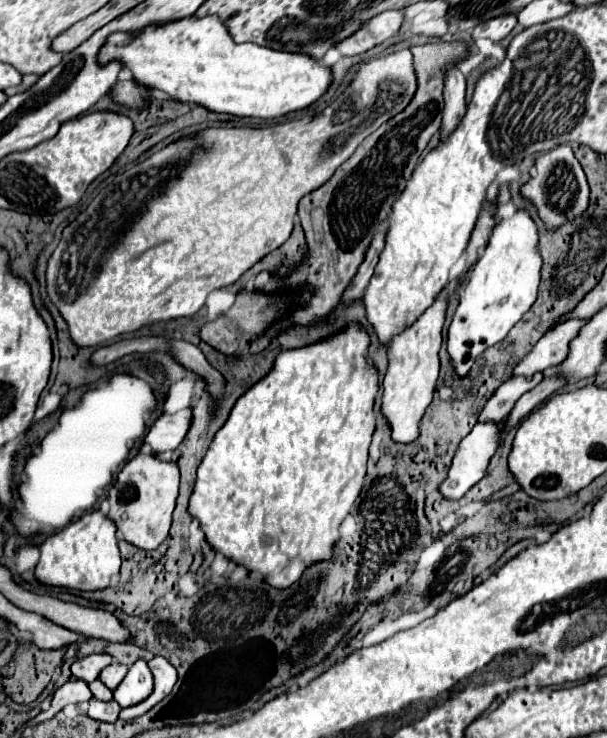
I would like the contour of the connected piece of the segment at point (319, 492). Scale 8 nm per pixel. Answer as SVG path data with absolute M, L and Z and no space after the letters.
M349 325L343 333L333 335L327 341L321 341L317 345L309 345L309 347L303 347L303 349L279 353L271 373L267 377L263 377L261 381L257 381L243 397L239 397L229 419L217 431L215 439L209 445L209 451L207 451L203 463L199 465L197 483L195 483L193 495L189 499L187 513L193 519L199 521L199 527L203 529L207 543L211 545L211 549L215 553L221 553L229 561L233 561L241 567L247 567L253 573L261 573L265 583L269 583L275 589L291 587L295 581L301 579L301 575L305 573L307 567L333 557L333 545L339 541L339 525L349 515L355 499L361 493L363 477L365 477L365 469L367 469L367 449L369 449L369 443L371 443L371 435L375 431L373 401L375 401L375 395L379 391L377 371L365 359L367 347L369 347L367 333L359 325Z

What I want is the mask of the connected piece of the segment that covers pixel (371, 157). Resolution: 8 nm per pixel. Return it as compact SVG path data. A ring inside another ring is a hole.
M437 41L411 47L415 57L415 73L419 79L419 89L413 101L405 111L383 123L377 131L373 131L357 151L335 171L335 175L317 191L305 195L299 201L299 221L305 231L307 253L305 257L291 269L287 279L271 277L271 273L263 273L255 279L255 289L275 291L277 287L295 287L297 283L311 283L315 287L315 295L305 309L299 309L285 325L277 325L251 343L249 353L261 353L269 347L269 343L285 331L289 325L313 325L315 321L323 321L339 303L345 287L355 277L365 251L371 243L371 237L377 225L387 219L393 201L405 189L407 179L411 177L421 151L427 147L433 133L441 127L443 113L443 69L447 65L455 65L457 61L467 57L467 43L463 41Z

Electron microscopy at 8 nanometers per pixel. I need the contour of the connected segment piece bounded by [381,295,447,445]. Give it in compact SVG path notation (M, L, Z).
M437 297L435 303L419 317L419 321L397 335L389 347L389 365L383 377L383 397L381 413L391 427L391 439L395 443L413 443L419 437L419 425L433 401L433 391L439 375L439 347L443 343L441 329L445 323L445 297Z

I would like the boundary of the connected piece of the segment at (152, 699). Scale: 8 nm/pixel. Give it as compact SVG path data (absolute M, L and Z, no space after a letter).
M153 657L151 661L147 661L147 667L151 669L151 675L153 675L153 693L145 701L141 701L139 705L133 705L129 709L121 709L119 719L141 717L143 713L147 713L151 707L155 707L159 701L163 701L171 693L175 681L177 681L175 667L163 657Z

